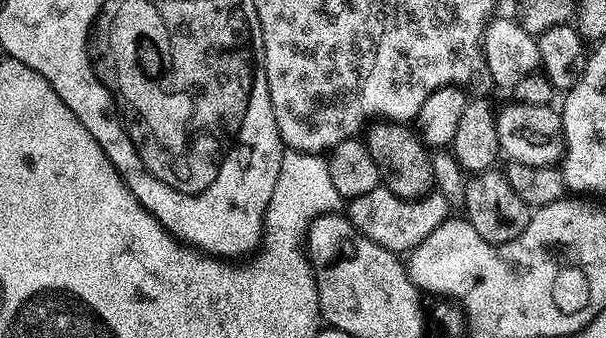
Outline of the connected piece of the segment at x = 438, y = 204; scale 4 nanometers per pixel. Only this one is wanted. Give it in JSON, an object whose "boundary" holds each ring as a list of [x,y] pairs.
{"boundary":[[[383,184],[363,196],[348,199],[347,210],[348,206],[350,224],[367,236],[367,240],[394,252],[408,252],[423,244],[423,240],[427,240],[427,236],[431,236],[431,232],[435,232],[435,228],[439,228],[451,214],[451,203],[441,194],[430,192],[422,198],[403,199]]]}

